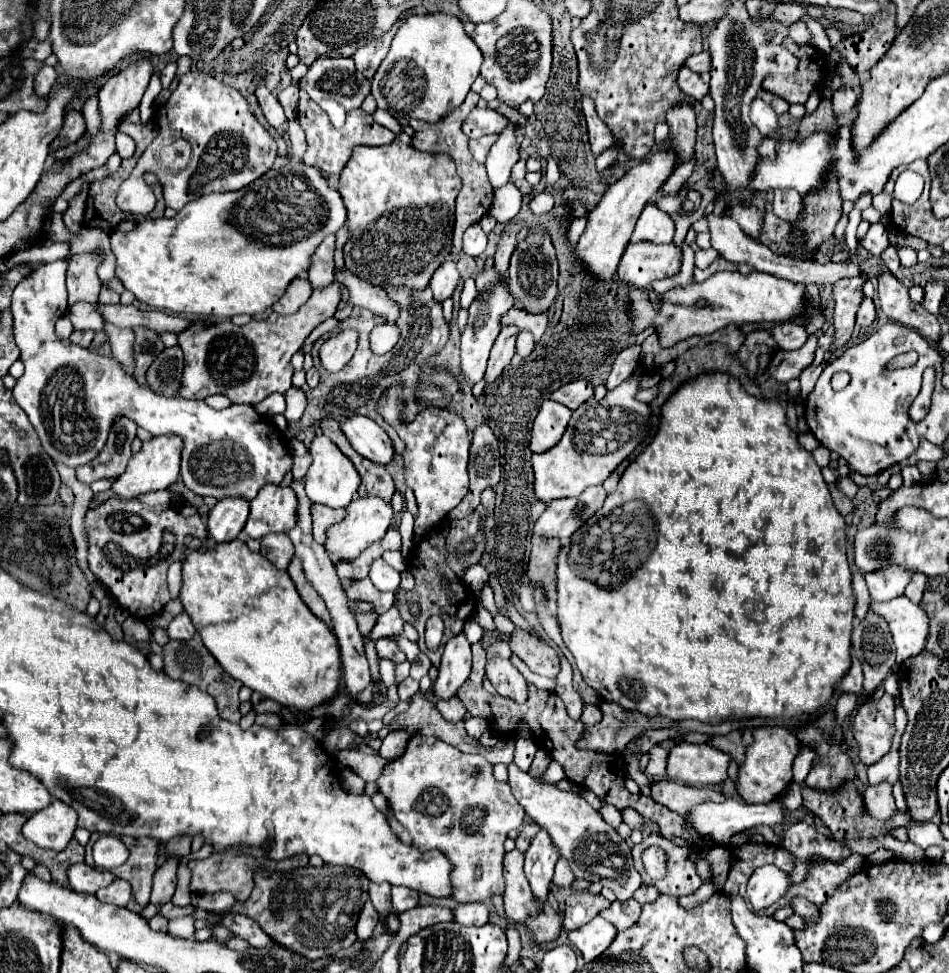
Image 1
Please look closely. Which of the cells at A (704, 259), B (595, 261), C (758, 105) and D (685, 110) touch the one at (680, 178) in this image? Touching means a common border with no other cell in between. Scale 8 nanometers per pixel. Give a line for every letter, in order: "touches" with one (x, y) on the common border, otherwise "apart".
A: apart
B: touches (667, 179)
C: apart
D: touches (688, 159)

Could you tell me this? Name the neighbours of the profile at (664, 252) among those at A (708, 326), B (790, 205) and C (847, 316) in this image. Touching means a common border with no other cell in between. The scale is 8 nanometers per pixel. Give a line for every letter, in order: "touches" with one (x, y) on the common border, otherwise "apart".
A: touches (639, 287)
B: apart
C: apart

